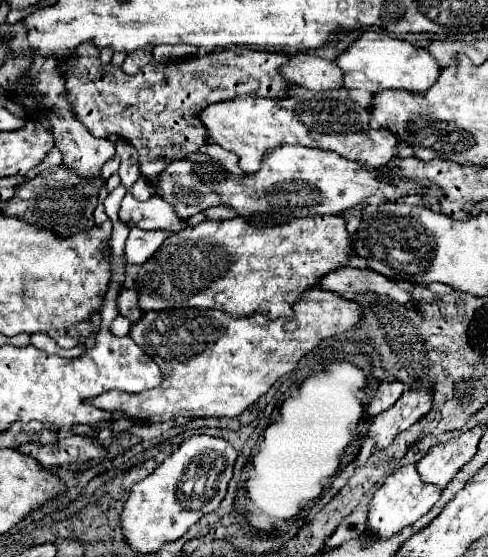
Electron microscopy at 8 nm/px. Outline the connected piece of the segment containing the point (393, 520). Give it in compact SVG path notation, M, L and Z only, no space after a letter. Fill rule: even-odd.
M403 465L397 473L389 475L381 489L375 491L373 499L369 501L369 515L367 515L367 535L377 539L389 539L391 535L399 533L403 527L415 523L423 517L439 499L439 489L431 489L431 485L419 485L419 475L415 473L415 465Z

